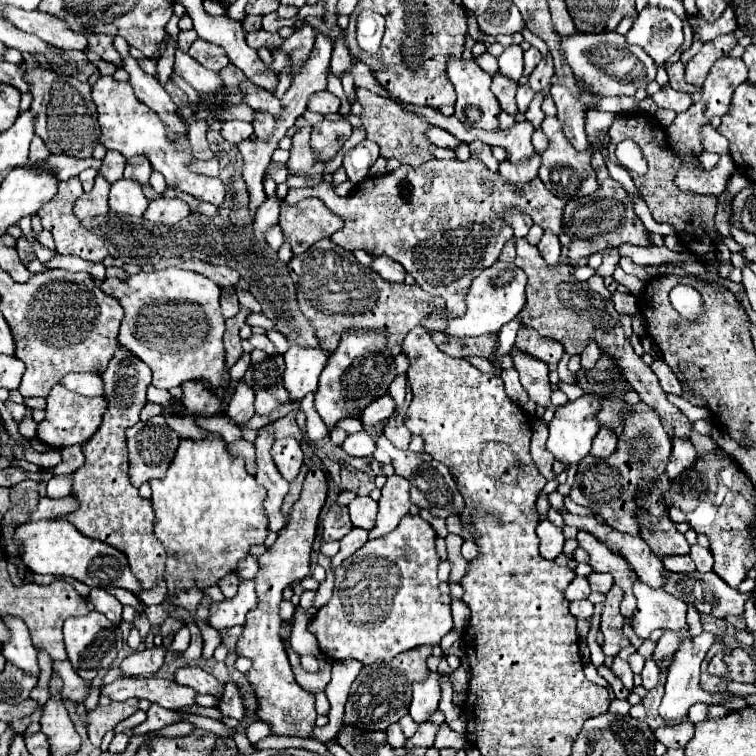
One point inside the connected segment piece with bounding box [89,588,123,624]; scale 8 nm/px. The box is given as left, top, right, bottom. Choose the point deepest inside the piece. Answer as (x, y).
(106, 603)

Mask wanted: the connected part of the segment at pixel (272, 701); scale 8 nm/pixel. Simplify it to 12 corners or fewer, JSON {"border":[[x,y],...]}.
{"border":[[307,472],[275,544],[259,556],[257,606],[235,646],[255,716],[309,738],[315,696],[279,636],[285,586],[311,572],[327,474]]}

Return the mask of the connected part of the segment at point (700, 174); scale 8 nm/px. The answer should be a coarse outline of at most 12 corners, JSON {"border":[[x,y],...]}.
{"border":[[731,158],[711,172],[681,168],[675,184],[695,194],[721,196],[735,172]]}

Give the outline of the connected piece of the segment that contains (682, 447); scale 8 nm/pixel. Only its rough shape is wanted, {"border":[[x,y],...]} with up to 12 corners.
{"border":[[673,438],[667,464],[671,480],[691,468],[697,452],[691,440]]}

